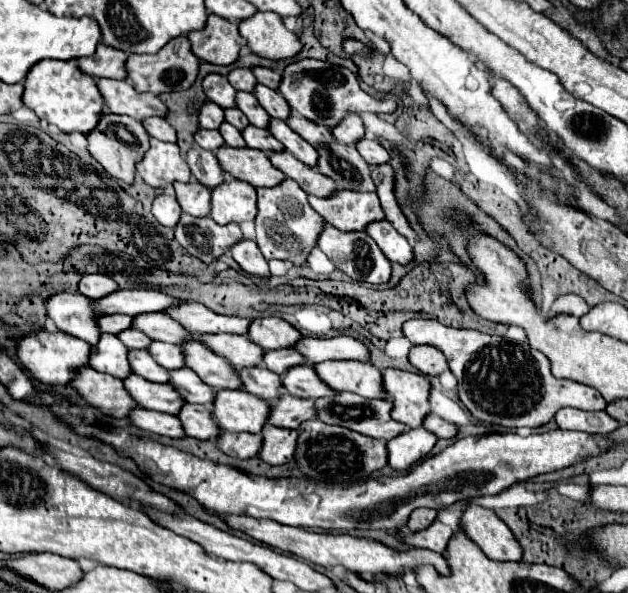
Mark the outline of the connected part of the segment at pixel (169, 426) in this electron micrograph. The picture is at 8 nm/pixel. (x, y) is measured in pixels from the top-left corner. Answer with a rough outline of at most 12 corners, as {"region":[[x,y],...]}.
{"region":[[136,408],[130,422],[158,436],[186,436],[178,416]]}

